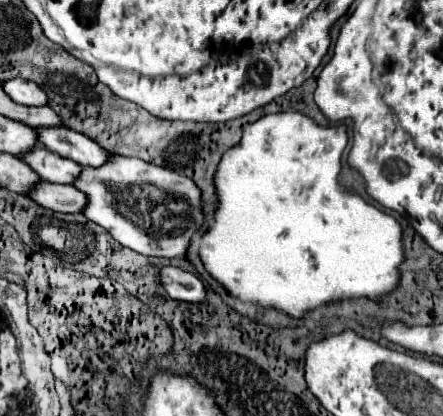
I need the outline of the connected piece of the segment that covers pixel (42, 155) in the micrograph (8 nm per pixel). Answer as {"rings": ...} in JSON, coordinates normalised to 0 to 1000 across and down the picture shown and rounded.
{"rings":[[[77,356],[68,370],[50,380],[59,394],[68,394],[104,438],[126,442],[167,442],[172,423],[181,423],[185,399],[167,385],[140,380],[126,365],[113,365],[108,356]]]}

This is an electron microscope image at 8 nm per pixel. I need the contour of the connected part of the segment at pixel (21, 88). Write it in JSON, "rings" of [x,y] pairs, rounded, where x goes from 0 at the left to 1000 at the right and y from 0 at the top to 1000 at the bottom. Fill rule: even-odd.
{"rings":[[[32,188],[9,197],[9,221],[41,250],[54,255],[99,255],[108,250],[108,231],[99,231],[99,216],[86,212],[86,202],[72,202],[50,188]]]}

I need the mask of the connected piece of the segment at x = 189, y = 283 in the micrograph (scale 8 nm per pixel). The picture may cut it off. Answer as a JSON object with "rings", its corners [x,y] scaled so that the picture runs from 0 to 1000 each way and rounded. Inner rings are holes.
{"rings":[[[375,639],[361,649],[361,668],[375,707],[393,721],[402,716],[415,726],[460,726],[470,716],[470,697],[460,678],[429,654]]]}

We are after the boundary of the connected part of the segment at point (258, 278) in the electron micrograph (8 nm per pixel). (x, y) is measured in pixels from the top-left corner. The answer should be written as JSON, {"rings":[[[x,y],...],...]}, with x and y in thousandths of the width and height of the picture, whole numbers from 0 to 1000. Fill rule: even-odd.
{"rings":[[[628,269],[628,274],[600,274],[587,288],[578,288],[573,298],[560,298],[551,308],[546,337],[537,351],[519,356],[492,399],[488,413],[488,452],[492,452],[492,505],[488,505],[488,534],[474,548],[474,558],[460,563],[456,582],[451,582],[451,620],[465,639],[465,649],[510,688],[510,697],[533,712],[537,721],[551,726],[578,726],[587,736],[619,736],[628,745],[641,745],[650,760],[677,764],[682,755],[709,745],[713,736],[731,736],[740,726],[763,726],[790,712],[826,712],[826,716],[853,716],[853,712],[871,712],[880,697],[889,697],[889,688],[903,673],[898,659],[898,639],[912,630],[912,601],[907,601],[907,548],[903,538],[867,514],[862,505],[853,505],[849,495],[822,486],[813,471],[777,457],[763,442],[763,413],[772,404],[767,394],[767,375],[777,365],[786,346],[786,322],[781,322],[781,303],[713,303],[695,279],[677,274],[677,269]]]}

